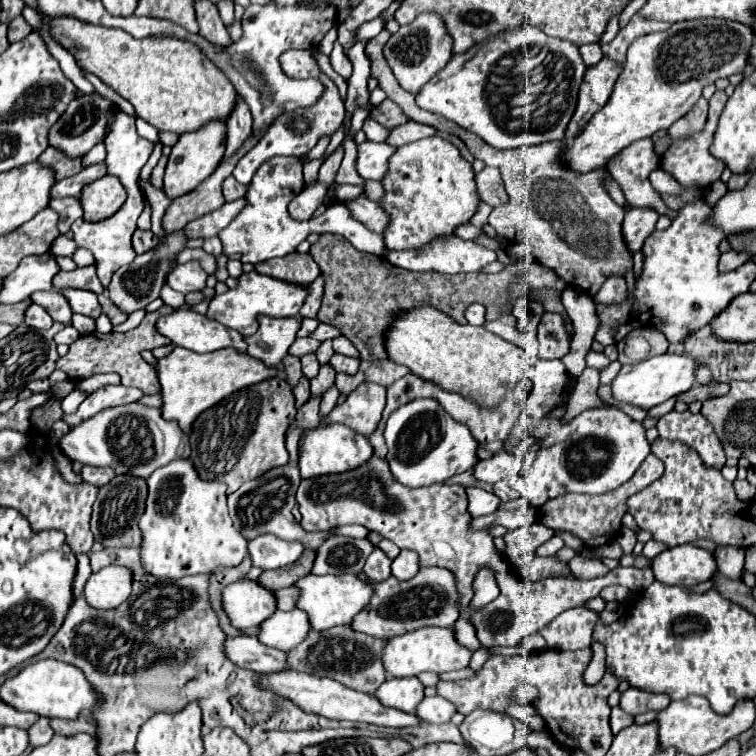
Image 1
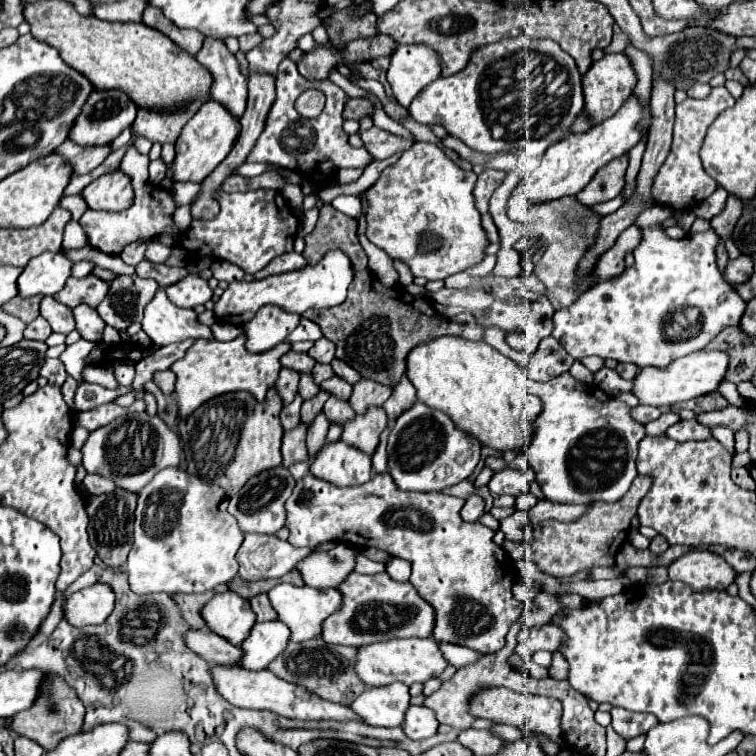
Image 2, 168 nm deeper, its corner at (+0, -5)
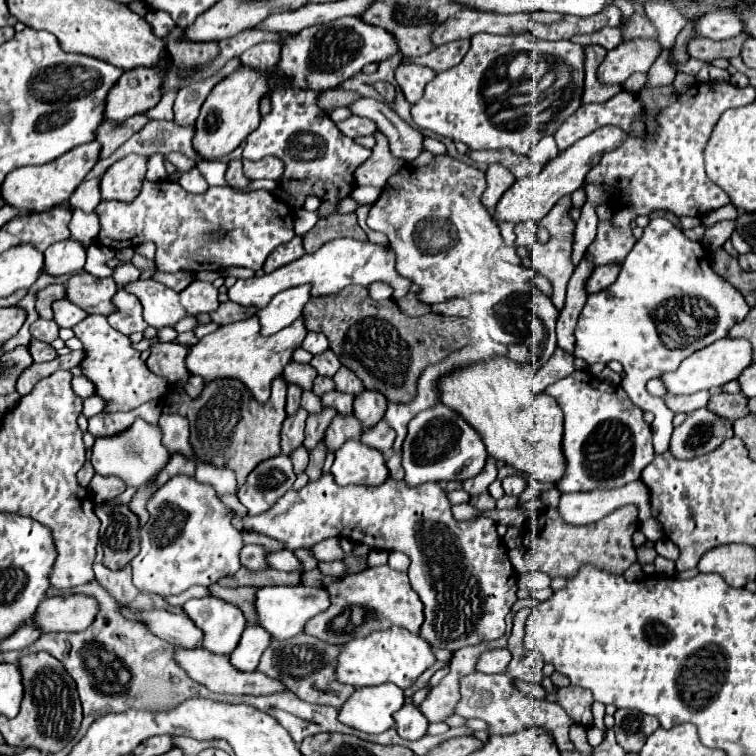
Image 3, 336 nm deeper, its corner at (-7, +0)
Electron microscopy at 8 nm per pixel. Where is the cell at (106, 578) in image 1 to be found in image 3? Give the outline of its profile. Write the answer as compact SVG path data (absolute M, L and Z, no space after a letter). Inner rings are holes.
M69 595L69 597L51 597L39 603L31 623L41 633L73 633L83 631L93 623L97 603L85 595Z

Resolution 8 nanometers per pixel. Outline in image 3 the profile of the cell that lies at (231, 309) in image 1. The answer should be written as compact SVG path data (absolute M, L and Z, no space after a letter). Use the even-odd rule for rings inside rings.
M333 239L329 243L325 243L319 251L311 253L311 255L303 255L295 261L291 261L289 265L283 265L281 269L275 269L275 273L271 275L261 275L261 277L251 277L247 281L239 279L227 293L229 301L239 303L239 305L257 305L257 307L265 307L271 297L275 297L279 291L303 285L303 283L311 283L311 297L319 297L319 295L331 295L335 291L341 291L347 285L363 285L367 287L373 281L385 281L393 285L393 297L403 297L409 289L409 285L403 285L403 279L397 275L395 271L395 253L391 251L391 247L385 245L375 245L371 241L357 241L357 239Z

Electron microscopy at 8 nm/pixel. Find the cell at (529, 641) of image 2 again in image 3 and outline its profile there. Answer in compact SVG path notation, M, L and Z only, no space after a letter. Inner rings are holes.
M524 608L517 611L513 617L513 631L511 631L509 645L507 645L513 659L507 665L507 669L503 673L497 673L497 675L469 673L469 675L461 677L461 681L459 681L461 699L455 705L453 713L459 717L465 717L465 719L469 719L469 717L483 719L487 723L491 735L517 733L517 731L527 729L527 727L543 727L545 731L549 731L555 737L559 751L573 751L575 745L569 739L569 727L573 725L573 719L563 711L563 707L559 707L556 702L549 702L546 699L527 697L515 687L515 679L525 679L527 683L541 683L541 679L543 679L543 673L541 673L543 663L541 663L539 655L523 651L525 622L530 612L531 609Z

